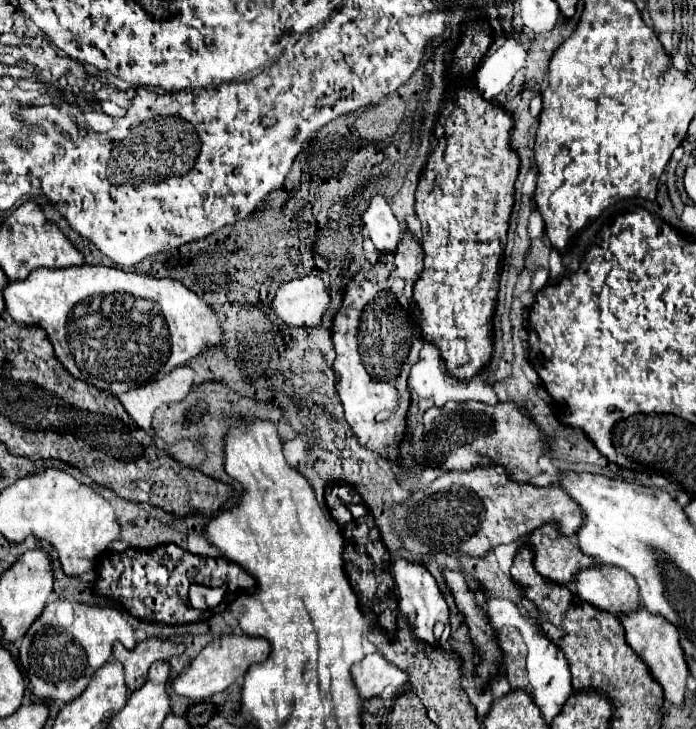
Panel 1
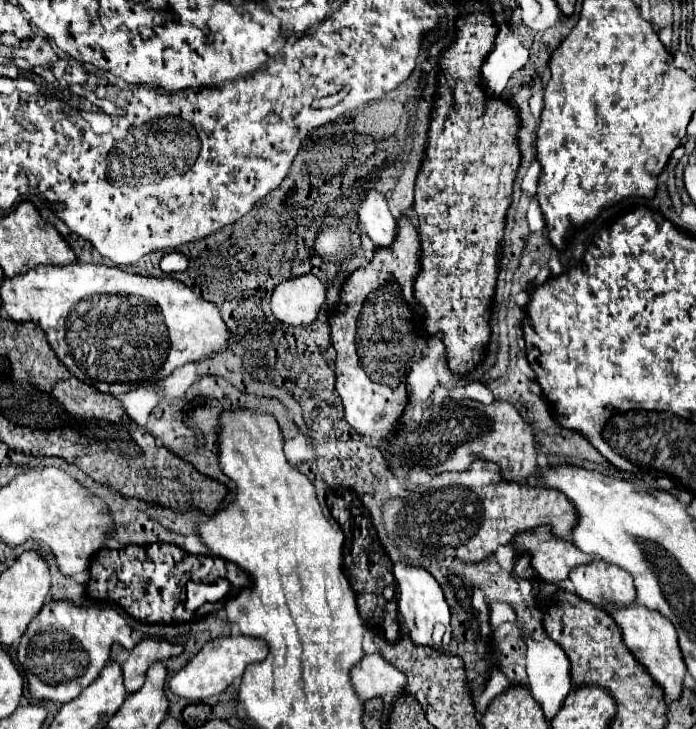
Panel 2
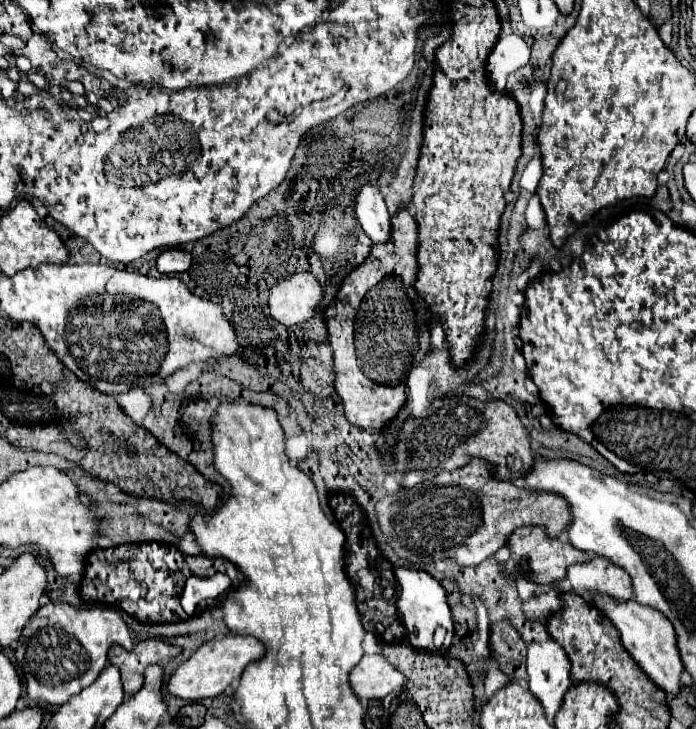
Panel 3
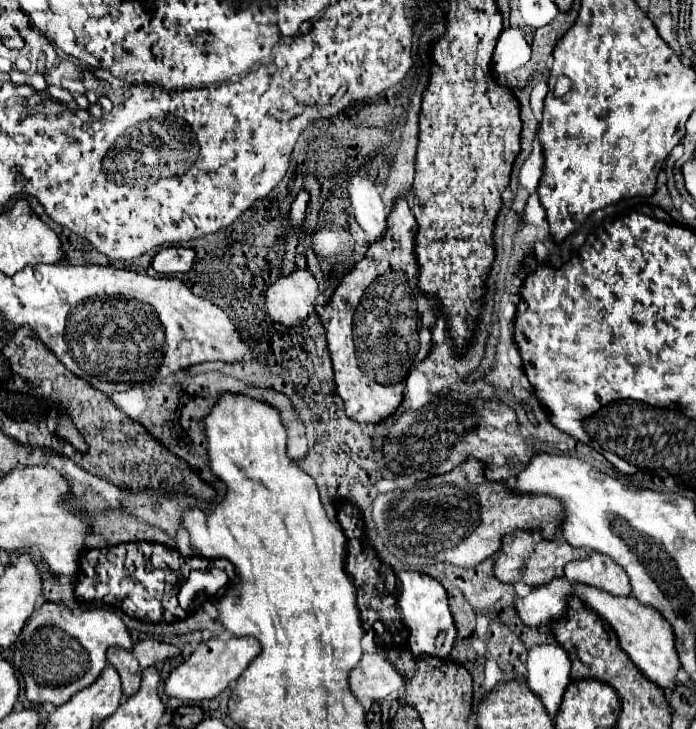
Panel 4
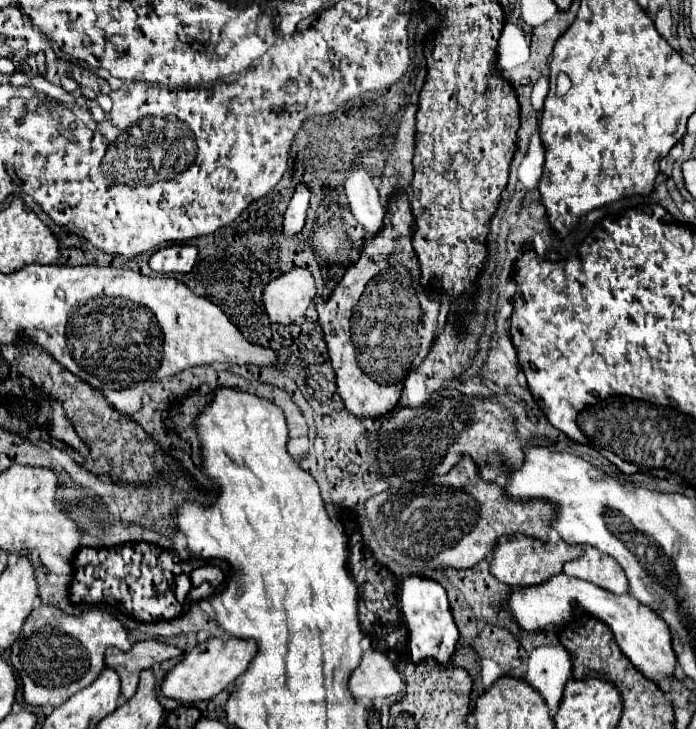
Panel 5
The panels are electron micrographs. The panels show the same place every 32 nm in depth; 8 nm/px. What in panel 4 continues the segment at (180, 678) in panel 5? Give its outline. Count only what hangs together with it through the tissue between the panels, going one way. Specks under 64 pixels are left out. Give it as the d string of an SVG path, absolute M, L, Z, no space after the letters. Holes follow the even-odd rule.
M210 638L208 642L202 642L188 660L184 660L176 670L170 672L164 692L168 696L186 700L186 702L198 702L206 698L216 698L222 690L228 688L232 680L238 680L238 676L246 670L250 660L254 660L260 654L260 642L256 638Z

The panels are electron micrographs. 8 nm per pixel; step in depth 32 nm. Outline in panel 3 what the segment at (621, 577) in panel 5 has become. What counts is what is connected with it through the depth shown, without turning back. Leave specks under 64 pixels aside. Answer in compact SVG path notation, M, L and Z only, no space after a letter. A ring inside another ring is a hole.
M594 556L590 562L568 568L568 580L574 592L582 598L594 598L596 594L610 596L612 600L632 600L634 588L632 578L620 566Z

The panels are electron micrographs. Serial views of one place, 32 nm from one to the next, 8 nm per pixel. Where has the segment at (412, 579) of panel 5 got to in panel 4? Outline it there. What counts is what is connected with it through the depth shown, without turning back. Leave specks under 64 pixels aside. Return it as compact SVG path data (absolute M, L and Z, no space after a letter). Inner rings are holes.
M398 572L398 580L400 580L400 596L398 596L398 606L404 618L404 624L408 628L408 644L410 650L414 652L414 656L420 654L428 654L428 656L438 656L438 658L448 658L454 638L456 638L456 628L454 628L454 620L448 608L448 598L446 598L446 590L442 588L440 582L436 582L432 576L422 574L422 572ZM438 632L446 634L446 640L440 648L436 648L436 636Z

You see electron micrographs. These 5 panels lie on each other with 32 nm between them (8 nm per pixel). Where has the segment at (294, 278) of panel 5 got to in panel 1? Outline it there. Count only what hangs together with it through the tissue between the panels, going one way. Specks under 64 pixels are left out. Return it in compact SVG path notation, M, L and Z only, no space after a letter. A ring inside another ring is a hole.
M304 276L286 282L276 292L272 310L288 326L316 328L330 304L330 292L318 276Z

